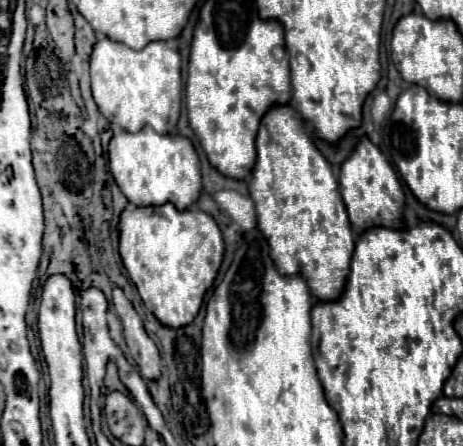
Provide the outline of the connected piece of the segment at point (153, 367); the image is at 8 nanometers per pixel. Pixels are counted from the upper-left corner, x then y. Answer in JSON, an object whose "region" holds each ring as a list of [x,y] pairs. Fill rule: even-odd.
{"region":[[[113,285],[113,305],[115,305],[117,315],[121,317],[121,323],[125,329],[125,343],[127,343],[131,357],[139,365],[141,377],[143,379],[157,379],[161,375],[161,371],[159,371],[161,357],[159,357],[157,345],[145,333],[141,317],[137,315],[131,301],[123,295],[123,291],[117,285]]]}

